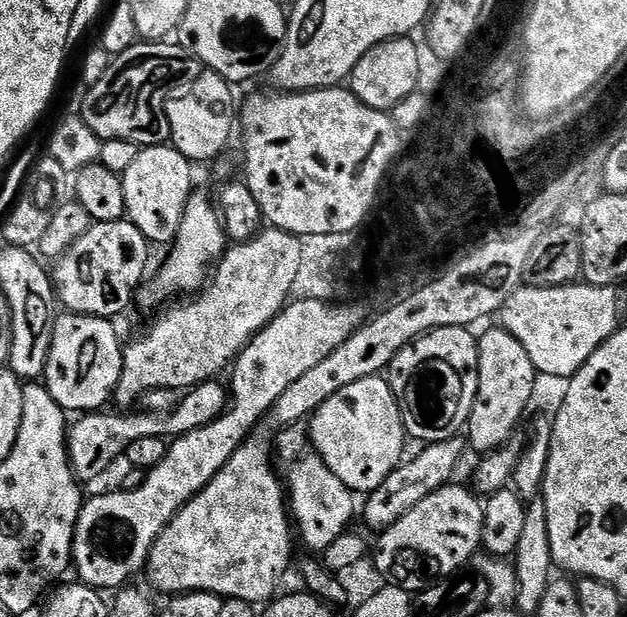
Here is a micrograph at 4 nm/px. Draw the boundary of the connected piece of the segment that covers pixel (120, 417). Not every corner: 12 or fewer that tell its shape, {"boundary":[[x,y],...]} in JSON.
{"boundary":[[218,379],[172,412],[100,410],[70,425],[73,474],[95,480],[137,438],[209,426],[229,403]]}

